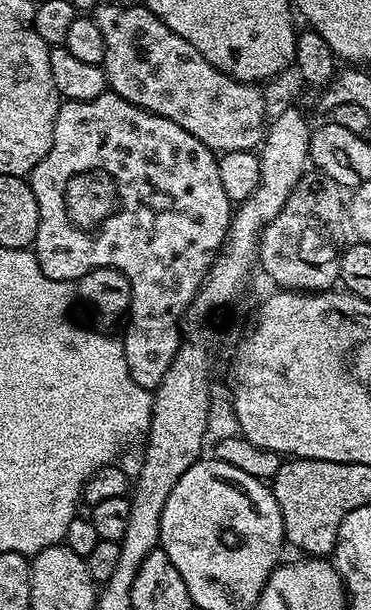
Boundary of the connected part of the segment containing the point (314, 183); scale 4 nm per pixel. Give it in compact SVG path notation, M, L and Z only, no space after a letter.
M308 171L293 187L285 207L259 237L258 264L269 280L283 291L322 293L339 281L339 224L345 221L345 193L329 175Z

